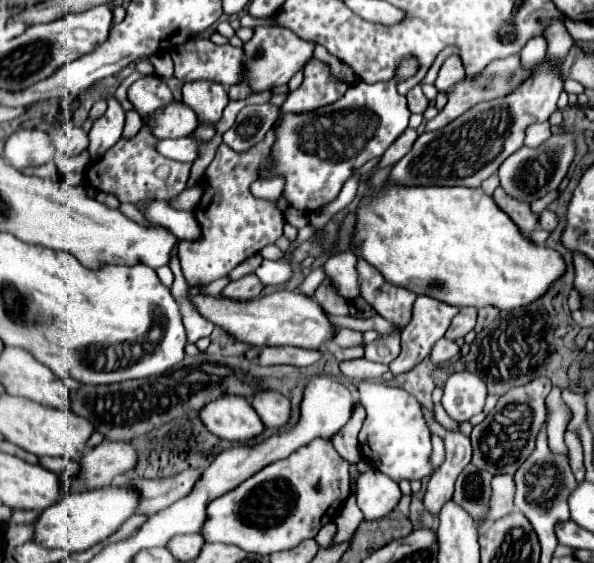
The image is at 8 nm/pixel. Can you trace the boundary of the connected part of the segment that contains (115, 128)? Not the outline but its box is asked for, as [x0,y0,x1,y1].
[89,95,125,161]

